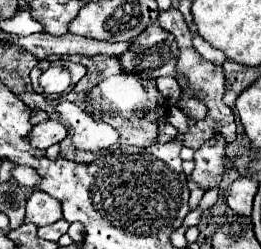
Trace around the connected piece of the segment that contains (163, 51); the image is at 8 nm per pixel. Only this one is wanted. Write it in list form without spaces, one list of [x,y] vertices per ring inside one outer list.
[[[149,24],[131,42],[131,50],[119,56],[119,60],[123,72],[143,80],[155,80],[159,76],[175,76],[177,54],[177,42],[171,32],[163,30],[159,24]]]

